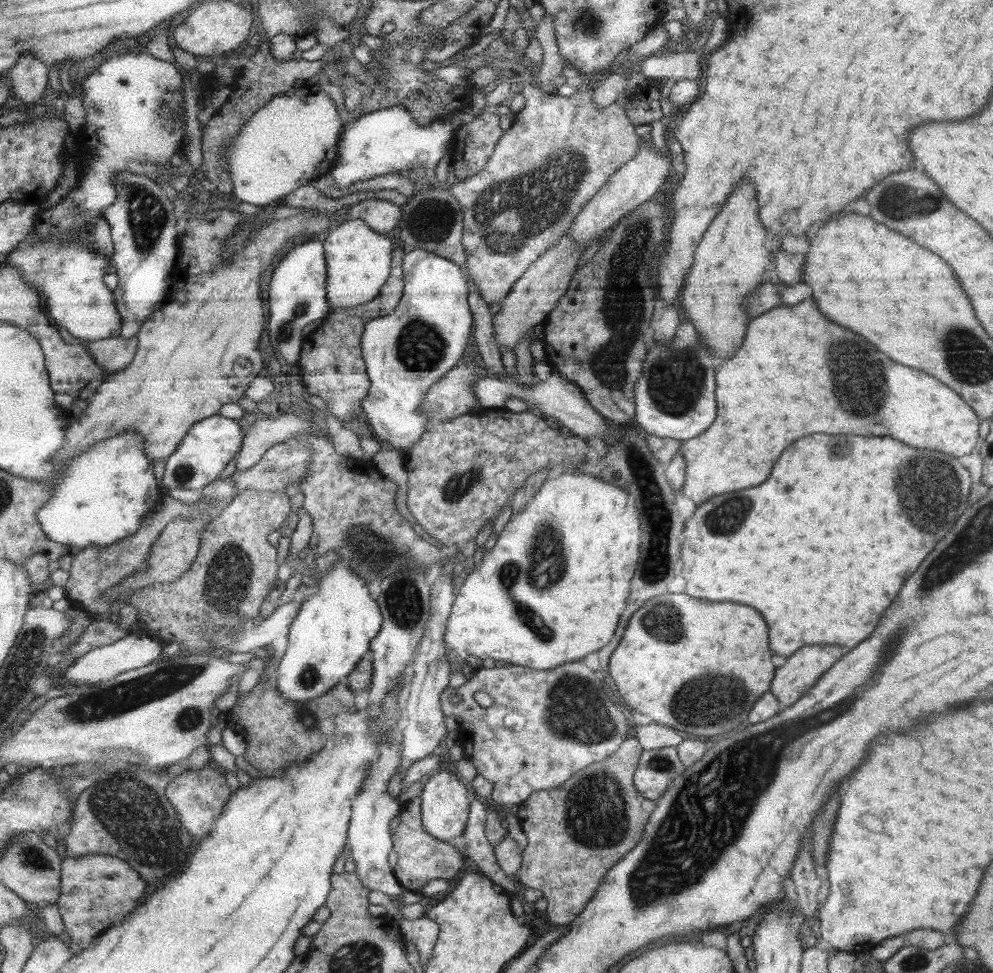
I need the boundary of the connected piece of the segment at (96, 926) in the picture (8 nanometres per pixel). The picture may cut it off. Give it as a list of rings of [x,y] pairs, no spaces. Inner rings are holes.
[[[86,854],[72,858],[63,856],[62,860],[61,890],[57,905],[66,934],[79,949],[83,949],[110,925],[119,924],[122,918],[134,911],[146,892],[146,882],[138,876],[134,868],[130,868],[128,862],[116,856]]]

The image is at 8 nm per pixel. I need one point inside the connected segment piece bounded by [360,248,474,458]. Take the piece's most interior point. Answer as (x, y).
(405, 353)

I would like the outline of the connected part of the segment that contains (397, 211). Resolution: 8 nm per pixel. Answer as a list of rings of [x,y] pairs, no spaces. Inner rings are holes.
[[[370,198],[352,204],[346,214],[346,221],[362,219],[373,231],[388,234],[396,228],[401,216],[401,205],[384,199]]]

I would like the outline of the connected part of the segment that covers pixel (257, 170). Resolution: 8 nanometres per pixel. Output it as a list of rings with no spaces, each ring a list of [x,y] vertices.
[[[318,87],[274,95],[226,145],[232,195],[238,202],[262,207],[328,172],[343,125],[334,101]]]

